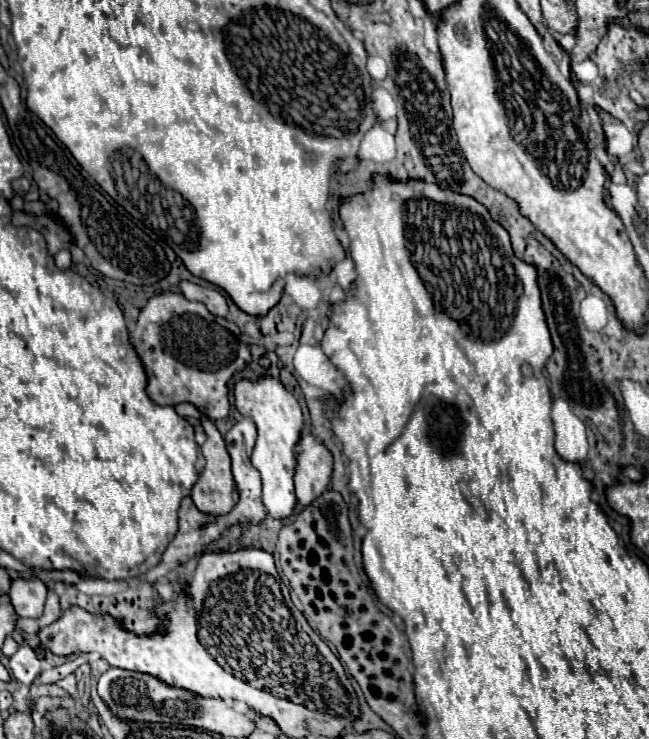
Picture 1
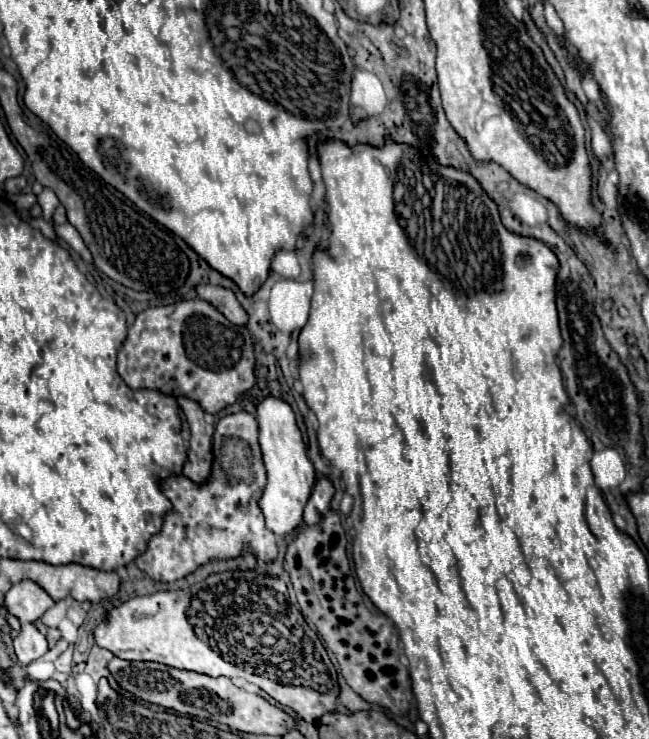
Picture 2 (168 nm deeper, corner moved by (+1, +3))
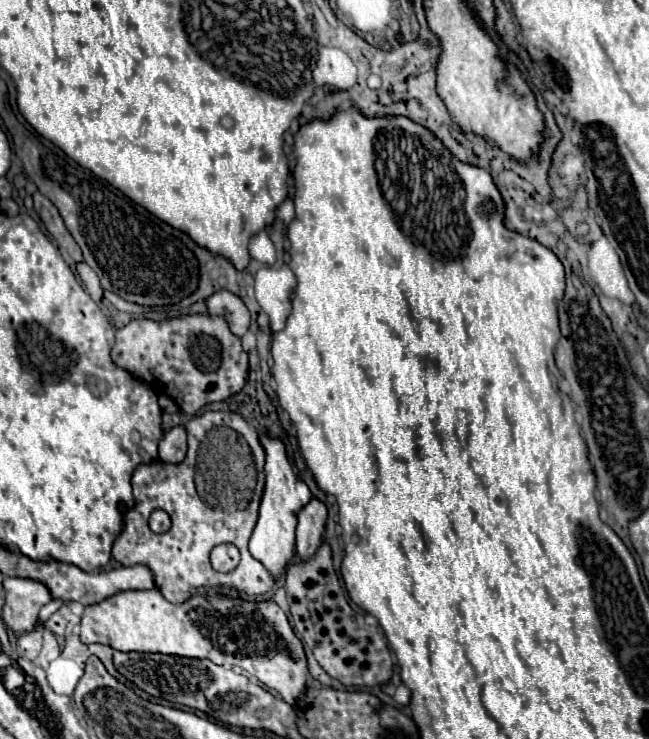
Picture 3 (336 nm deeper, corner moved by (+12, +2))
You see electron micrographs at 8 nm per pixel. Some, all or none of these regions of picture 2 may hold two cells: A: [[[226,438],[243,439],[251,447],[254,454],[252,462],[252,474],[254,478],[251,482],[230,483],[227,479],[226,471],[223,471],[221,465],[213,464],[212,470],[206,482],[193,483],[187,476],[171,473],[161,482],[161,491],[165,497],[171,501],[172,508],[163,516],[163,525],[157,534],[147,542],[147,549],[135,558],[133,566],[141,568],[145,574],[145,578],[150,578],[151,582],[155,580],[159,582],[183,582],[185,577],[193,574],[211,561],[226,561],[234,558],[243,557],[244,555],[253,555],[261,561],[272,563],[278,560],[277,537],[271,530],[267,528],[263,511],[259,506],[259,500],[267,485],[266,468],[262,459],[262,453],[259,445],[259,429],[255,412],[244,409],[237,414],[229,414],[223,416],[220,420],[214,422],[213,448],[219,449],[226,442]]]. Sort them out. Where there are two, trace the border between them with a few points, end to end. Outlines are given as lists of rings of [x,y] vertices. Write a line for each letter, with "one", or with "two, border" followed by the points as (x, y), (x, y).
A: one

